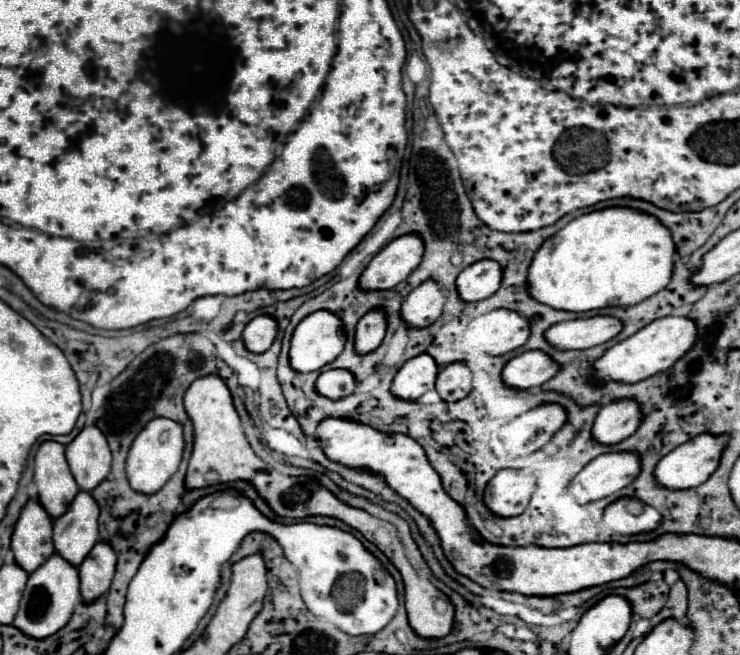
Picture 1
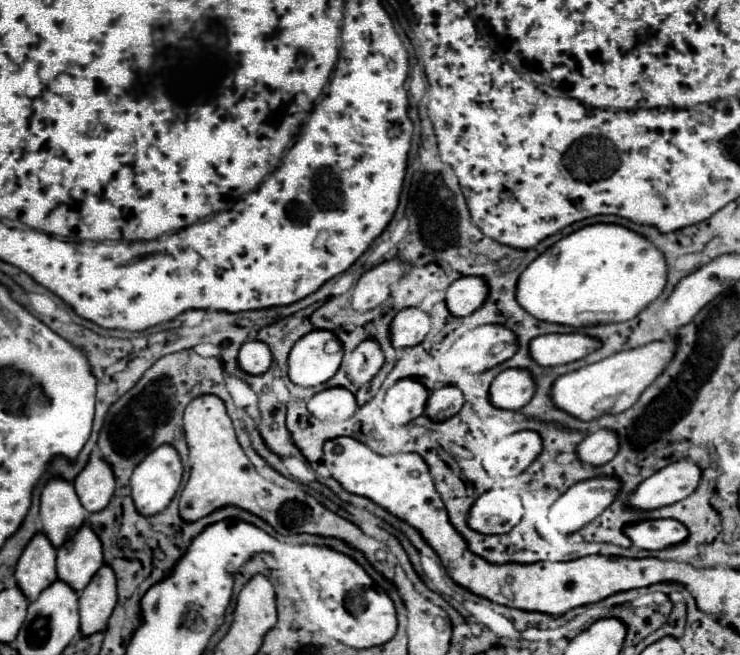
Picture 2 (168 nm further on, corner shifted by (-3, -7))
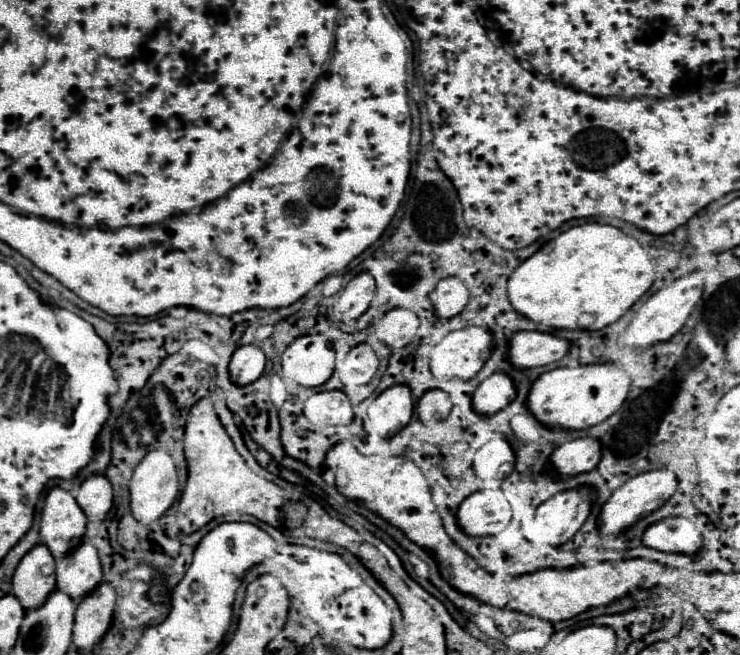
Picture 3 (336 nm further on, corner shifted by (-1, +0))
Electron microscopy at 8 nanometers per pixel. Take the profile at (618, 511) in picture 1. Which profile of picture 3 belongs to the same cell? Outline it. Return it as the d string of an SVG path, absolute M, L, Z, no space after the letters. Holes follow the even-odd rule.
M665 517L645 529L643 545L659 551L695 553L701 547L701 531L689 519Z

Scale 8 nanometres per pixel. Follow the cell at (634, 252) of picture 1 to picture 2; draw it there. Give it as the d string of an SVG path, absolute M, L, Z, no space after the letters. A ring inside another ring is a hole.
M589 224L561 238L521 274L517 302L531 316L565 326L625 322L659 298L667 282L661 250L619 224Z

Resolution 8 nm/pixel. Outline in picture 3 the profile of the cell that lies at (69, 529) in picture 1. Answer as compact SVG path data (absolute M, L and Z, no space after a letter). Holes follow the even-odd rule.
M81 541L75 549L69 549L57 559L57 587L73 601L79 601L101 581L101 557L91 543Z

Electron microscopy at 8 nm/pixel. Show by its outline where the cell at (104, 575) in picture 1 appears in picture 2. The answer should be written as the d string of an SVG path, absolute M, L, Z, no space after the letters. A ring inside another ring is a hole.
M103 564L97 576L79 592L79 614L81 614L81 634L89 636L93 632L105 630L107 618L117 604L117 580L115 572Z

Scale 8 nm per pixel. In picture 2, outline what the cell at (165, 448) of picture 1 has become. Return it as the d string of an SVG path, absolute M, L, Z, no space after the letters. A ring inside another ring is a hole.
M161 444L153 452L149 452L133 470L131 474L131 498L137 506L137 510L143 516L153 516L167 508L171 498L175 496L179 484L183 478L183 464L179 460L177 450L171 444Z

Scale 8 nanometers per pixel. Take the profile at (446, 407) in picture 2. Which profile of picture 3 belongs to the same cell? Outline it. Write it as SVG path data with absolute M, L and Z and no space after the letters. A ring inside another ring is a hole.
M429 389L423 393L423 397L417 399L417 415L421 421L433 421L433 419L445 419L451 411L451 399L441 389Z

